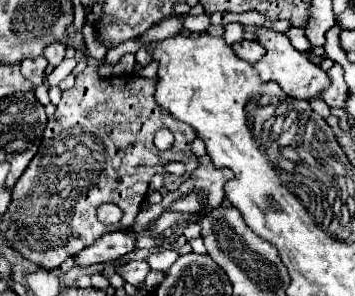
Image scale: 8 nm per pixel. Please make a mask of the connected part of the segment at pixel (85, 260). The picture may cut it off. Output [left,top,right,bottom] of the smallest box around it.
[75,230,137,266]

